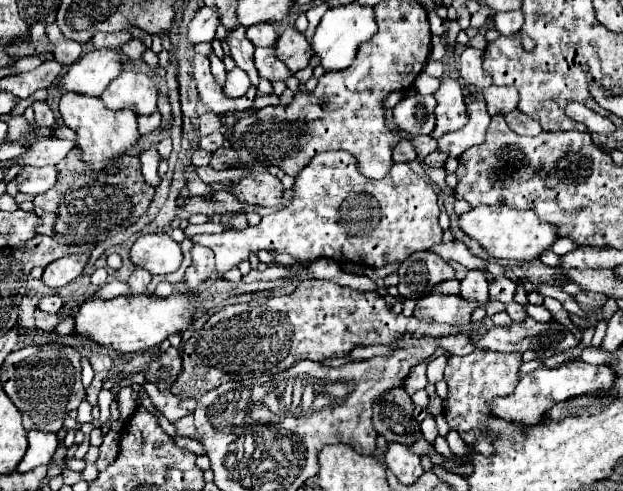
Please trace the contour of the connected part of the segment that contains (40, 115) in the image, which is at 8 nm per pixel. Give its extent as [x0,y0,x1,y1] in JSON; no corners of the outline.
[33,102,57,128]

